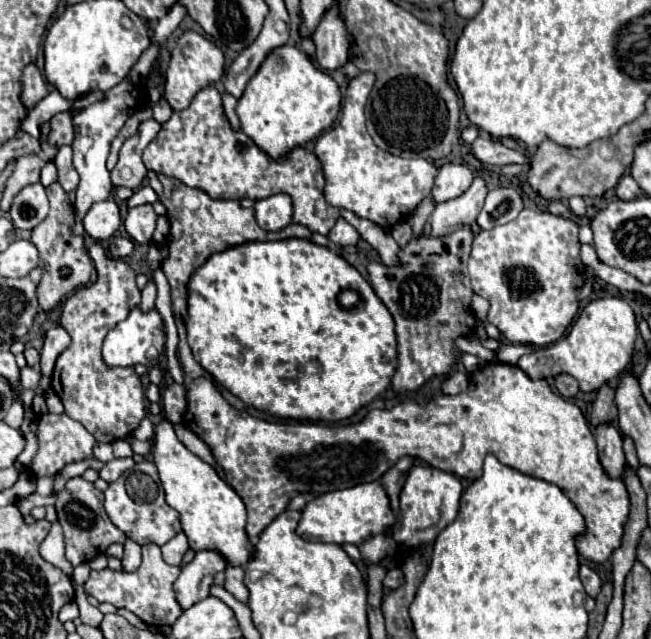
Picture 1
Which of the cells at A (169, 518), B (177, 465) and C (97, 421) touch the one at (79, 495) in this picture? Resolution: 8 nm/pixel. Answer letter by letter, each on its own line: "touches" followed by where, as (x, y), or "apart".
A: touches (111, 519)
B: apart
C: apart

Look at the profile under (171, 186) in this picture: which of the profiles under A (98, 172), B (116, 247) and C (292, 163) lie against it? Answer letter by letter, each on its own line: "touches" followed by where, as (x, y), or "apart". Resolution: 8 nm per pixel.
A: apart
B: apart
C: touches (197, 188)

